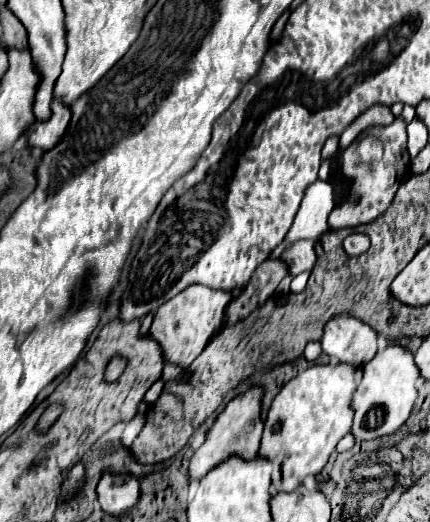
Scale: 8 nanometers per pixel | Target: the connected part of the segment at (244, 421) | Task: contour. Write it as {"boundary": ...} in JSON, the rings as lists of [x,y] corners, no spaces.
{"boundary":[[[253,388],[227,404],[227,408],[219,414],[219,418],[215,420],[215,424],[207,432],[205,442],[195,450],[195,454],[189,462],[189,482],[201,480],[211,468],[219,466],[223,460],[227,460],[231,456],[241,456],[243,460],[251,460],[257,456],[259,440],[261,440],[261,432],[263,432],[261,396],[263,396],[263,390]]]}

